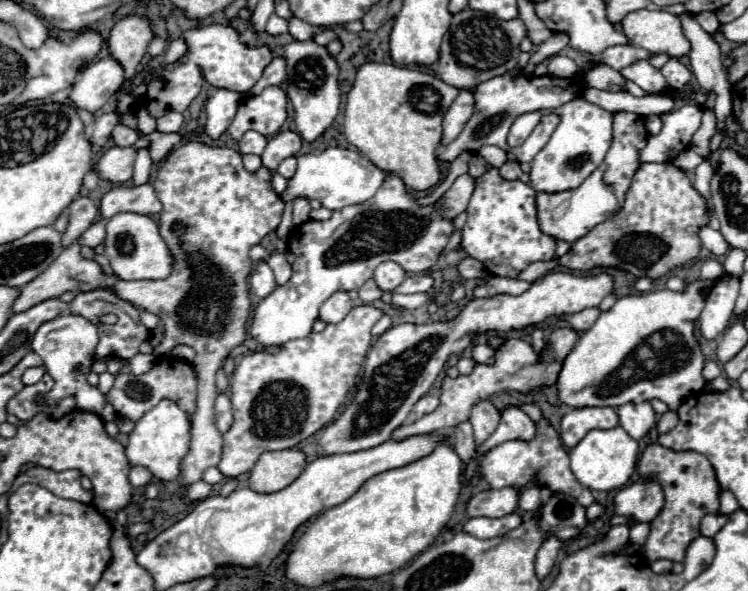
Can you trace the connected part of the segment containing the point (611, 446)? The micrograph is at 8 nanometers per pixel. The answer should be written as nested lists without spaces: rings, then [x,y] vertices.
[[[620,426],[610,430],[590,430],[584,440],[570,450],[570,470],[574,472],[576,480],[590,490],[616,490],[630,482],[636,470],[638,452],[638,442],[630,438]]]

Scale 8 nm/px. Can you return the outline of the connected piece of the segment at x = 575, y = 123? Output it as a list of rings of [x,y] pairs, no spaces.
[[[582,96],[556,108],[554,114],[562,118],[560,128],[554,130],[546,148],[532,160],[530,184],[536,192],[560,192],[580,186],[604,160],[612,144],[612,112],[584,100]]]

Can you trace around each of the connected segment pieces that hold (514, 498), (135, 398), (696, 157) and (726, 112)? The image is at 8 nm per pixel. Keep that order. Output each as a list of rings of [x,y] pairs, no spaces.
[[[502,488],[502,490],[484,490],[474,494],[466,502],[466,514],[486,516],[486,518],[500,518],[512,514],[518,506],[518,490],[516,488]]]
[[[166,358],[166,360],[158,360],[148,372],[140,376],[120,372],[116,374],[114,386],[106,394],[106,400],[114,406],[116,414],[128,418],[130,422],[138,422],[144,416],[144,412],[154,408],[162,398],[172,398],[180,402],[180,408],[188,410],[188,414],[196,410],[196,374],[188,362]]]
[[[688,148],[680,152],[680,154],[674,158],[672,164],[674,164],[676,168],[688,172],[688,170],[696,170],[696,166],[702,164],[702,162],[704,162],[704,158],[702,158],[700,154],[696,154],[691,148]]]
[[[680,14],[680,24],[682,24],[682,32],[684,36],[688,38],[690,42],[690,52],[688,52],[688,58],[690,58],[690,68],[692,68],[692,74],[696,78],[696,82],[700,84],[702,92],[714,92],[716,94],[716,104],[714,104],[714,112],[716,112],[716,118],[724,118],[724,124],[726,124],[726,118],[732,114],[732,98],[730,98],[730,82],[726,80],[726,70],[722,66],[722,54],[720,54],[720,48],[718,44],[712,40],[712,36],[708,32],[702,30],[702,26],[698,24],[696,16],[694,14]]]

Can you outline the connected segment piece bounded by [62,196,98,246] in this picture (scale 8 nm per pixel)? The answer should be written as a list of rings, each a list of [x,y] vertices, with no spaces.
[[[78,196],[70,206],[68,206],[68,218],[70,224],[66,228],[66,232],[62,234],[64,238],[64,246],[70,246],[74,240],[80,238],[80,234],[96,220],[98,216],[98,208],[90,198]]]

